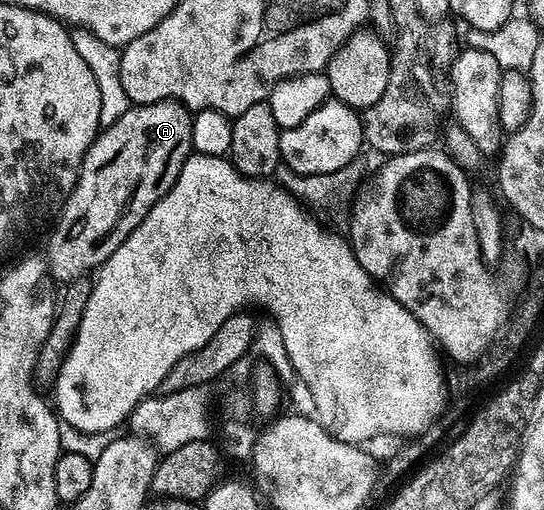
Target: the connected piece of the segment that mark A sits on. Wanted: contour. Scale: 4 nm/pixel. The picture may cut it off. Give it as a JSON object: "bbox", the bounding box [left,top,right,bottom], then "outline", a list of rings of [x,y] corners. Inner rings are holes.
{"bbox":[43,100,194,284],"outline":[[[170,100],[168,102],[147,104],[146,106],[130,105],[129,110],[123,112],[123,116],[119,116],[119,120],[115,120],[115,124],[104,127],[98,133],[97,139],[91,144],[91,148],[87,148],[87,152],[83,156],[83,164],[77,177],[77,183],[73,185],[71,192],[65,197],[65,203],[61,205],[61,209],[56,211],[55,219],[57,218],[57,223],[54,224],[53,231],[49,234],[49,247],[43,250],[43,257],[47,263],[47,274],[50,279],[53,277],[58,284],[64,284],[96,271],[108,260],[111,252],[115,252],[115,248],[119,248],[119,244],[123,244],[123,240],[127,240],[127,236],[131,236],[131,232],[135,232],[135,228],[139,228],[139,224],[147,216],[147,212],[151,212],[153,205],[173,187],[179,172],[183,168],[183,164],[189,159],[190,154],[194,153],[193,145],[191,144],[192,123],[193,114],[191,111],[181,102]]]}

